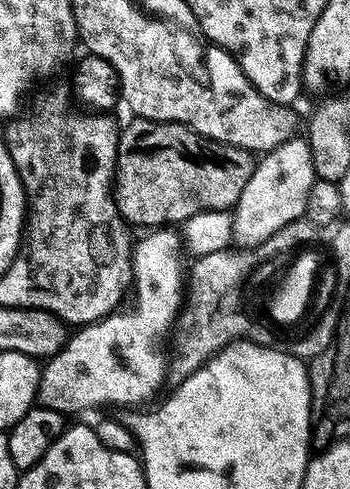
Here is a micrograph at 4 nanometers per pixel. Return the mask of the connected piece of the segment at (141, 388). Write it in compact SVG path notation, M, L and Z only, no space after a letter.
M160 226L146 234L148 236L143 236L140 240L138 237L133 244L131 280L133 292L135 288L135 301L132 302L131 308L124 307L122 310L113 311L92 324L82 325L68 335L63 349L42 365L37 397L42 407L64 416L99 406L137 408L146 405L146 401L162 386L163 379L169 376L169 337L185 304L185 244L180 233L167 226Z

